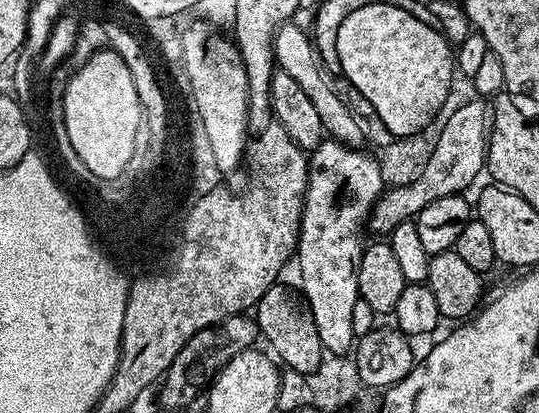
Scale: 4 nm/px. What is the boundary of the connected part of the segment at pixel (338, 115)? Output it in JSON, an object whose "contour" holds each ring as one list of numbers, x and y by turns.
{"contour":[[289,22,282,25,276,31,276,40,272,43,272,49,276,51,276,63,279,71,288,72,302,90,310,97,310,102,314,102,318,110,318,118,322,118,322,126,325,133,331,139,338,140,342,144,349,144,352,148,360,148,365,143,365,138,361,130,358,130,357,123,351,118,350,110,339,94,335,92,329,73,323,64,320,63,320,56,316,52,316,45,313,39,296,25,296,22]]}

